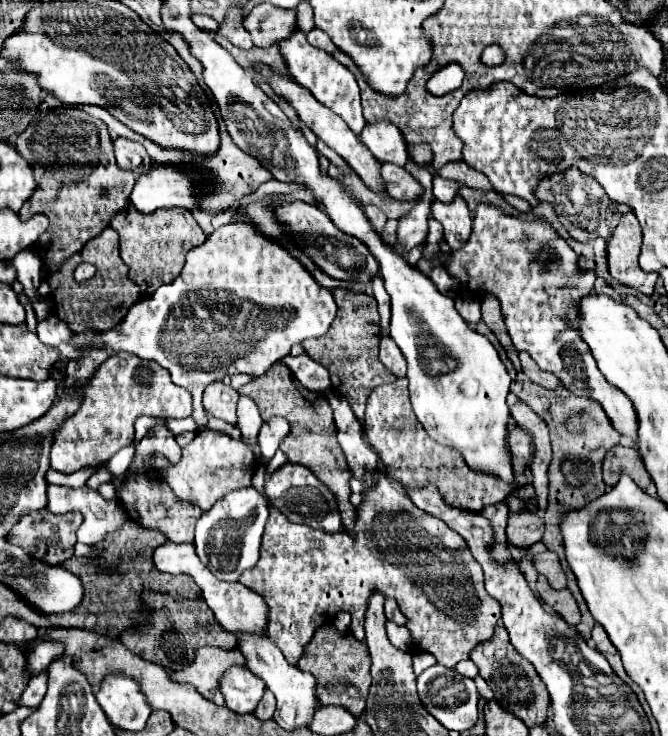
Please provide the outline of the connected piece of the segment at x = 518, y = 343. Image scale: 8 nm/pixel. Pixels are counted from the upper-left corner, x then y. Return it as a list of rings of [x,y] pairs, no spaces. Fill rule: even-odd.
[[[480,202],[480,204],[476,206],[476,216],[474,216],[474,220],[472,220],[472,234],[470,234],[470,238],[468,238],[468,240],[466,240],[466,242],[464,242],[456,252],[450,252],[450,254],[444,254],[444,252],[440,250],[442,240],[444,240],[444,234],[442,234],[440,224],[438,224],[436,220],[432,220],[432,218],[430,218],[430,222],[428,222],[428,238],[422,242],[422,258],[428,258],[428,260],[430,260],[430,258],[438,256],[438,260],[442,262],[442,266],[448,270],[448,274],[450,274],[452,278],[456,278],[456,280],[460,282],[460,286],[462,286],[462,290],[464,290],[466,294],[476,296],[476,298],[482,298],[482,296],[486,296],[486,294],[496,296],[496,298],[498,298],[498,302],[500,302],[500,306],[502,306],[504,322],[506,322],[508,334],[510,334],[512,344],[516,346],[516,350],[524,350],[524,352],[532,354],[532,358],[536,360],[536,364],[538,364],[542,370],[556,374],[556,376],[562,380],[562,384],[564,384],[572,394],[576,394],[576,396],[588,396],[588,398],[598,400],[598,402],[604,406],[604,412],[606,412],[606,414],[608,414],[608,418],[612,420],[614,428],[616,428],[620,434],[628,434],[628,436],[632,436],[632,438],[636,440],[636,412],[632,410],[632,402],[630,402],[630,398],[628,398],[624,392],[616,390],[616,386],[612,386],[612,384],[602,376],[602,372],[598,370],[598,364],[596,364],[596,360],[594,360],[594,356],[592,356],[592,352],[590,352],[588,344],[582,340],[580,330],[578,330],[578,328],[574,328],[574,326],[578,326],[578,322],[572,322],[574,318],[580,318],[580,316],[576,316],[576,312],[578,312],[578,306],[576,306],[576,304],[578,304],[578,302],[582,302],[582,298],[586,298],[588,294],[592,294],[596,276],[594,276],[594,272],[582,272],[578,266],[574,266],[572,270],[560,270],[558,274],[556,274],[556,270],[544,270],[544,254],[542,254],[542,218],[536,218],[536,220],[524,220],[524,218],[518,218],[518,216],[512,216],[512,214],[504,214],[504,212],[502,212],[502,208],[500,208],[500,206],[496,206],[496,204]]]

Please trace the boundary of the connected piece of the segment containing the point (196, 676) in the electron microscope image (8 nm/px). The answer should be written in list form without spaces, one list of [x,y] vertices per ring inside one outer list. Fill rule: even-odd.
[[[202,646],[196,652],[194,664],[186,666],[180,672],[172,672],[172,678],[176,682],[192,684],[204,698],[212,700],[218,706],[224,706],[224,696],[220,694],[220,678],[232,666],[246,666],[246,658],[238,648],[224,650]]]

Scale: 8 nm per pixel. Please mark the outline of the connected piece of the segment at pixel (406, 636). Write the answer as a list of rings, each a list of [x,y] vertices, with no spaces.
[[[388,622],[388,628],[390,628],[388,636],[390,636],[392,646],[408,652],[412,644],[412,634],[410,634],[410,630],[408,630],[406,626],[396,626],[396,624],[392,624],[392,622]]]

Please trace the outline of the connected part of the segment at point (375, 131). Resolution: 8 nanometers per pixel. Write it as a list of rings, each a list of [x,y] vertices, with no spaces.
[[[392,122],[366,124],[360,134],[360,140],[378,162],[392,162],[392,164],[404,166],[408,156],[406,142],[400,130],[392,126]]]

